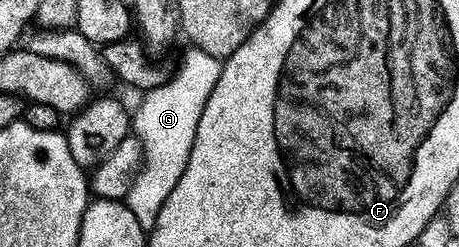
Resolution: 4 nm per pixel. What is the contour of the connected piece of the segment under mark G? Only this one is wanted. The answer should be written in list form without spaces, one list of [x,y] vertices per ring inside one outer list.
[[[197,48],[182,58],[182,67],[173,71],[172,77],[157,90],[147,90],[141,95],[142,103],[132,114],[132,134],[142,145],[142,161],[144,163],[130,191],[126,193],[125,204],[132,208],[132,216],[140,220],[143,230],[154,229],[156,216],[160,208],[164,208],[164,200],[168,200],[168,192],[176,188],[176,180],[184,176],[184,168],[188,164],[188,156],[192,152],[192,144],[196,140],[196,124],[200,124],[200,112],[204,112],[204,104],[208,96],[212,96],[212,88],[216,88],[216,80],[220,80],[222,62],[208,52]]]

